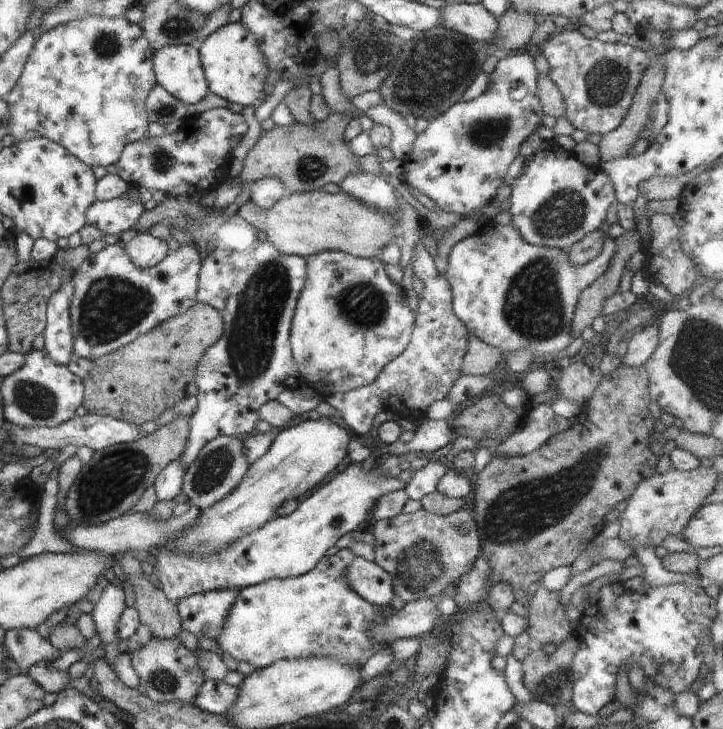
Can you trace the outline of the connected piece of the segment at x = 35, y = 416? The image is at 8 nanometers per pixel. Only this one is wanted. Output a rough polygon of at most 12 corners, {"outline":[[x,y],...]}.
{"outline":[[43,350],[4,378],[4,415],[22,428],[62,426],[83,377]]}

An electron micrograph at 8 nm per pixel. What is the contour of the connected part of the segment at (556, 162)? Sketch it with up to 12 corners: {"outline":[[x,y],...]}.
{"outline":[[559,145],[512,184],[525,242],[568,251],[606,221],[612,180]]}

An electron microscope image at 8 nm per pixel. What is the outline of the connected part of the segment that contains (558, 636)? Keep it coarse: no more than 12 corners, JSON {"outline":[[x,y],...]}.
{"outline":[[540,585],[529,600],[526,631],[559,645],[574,631],[558,591]]}

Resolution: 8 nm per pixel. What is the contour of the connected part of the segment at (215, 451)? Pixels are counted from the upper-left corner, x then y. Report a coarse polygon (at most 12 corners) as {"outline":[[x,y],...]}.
{"outline":[[220,435],[187,466],[182,492],[202,512],[234,492],[250,465]]}

